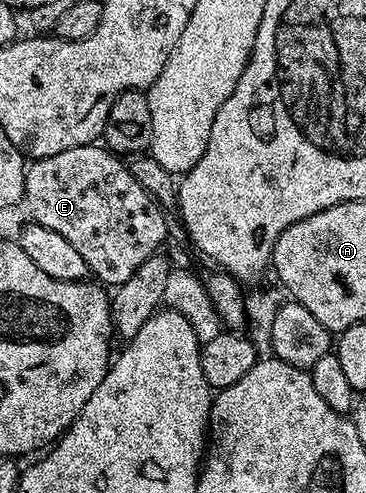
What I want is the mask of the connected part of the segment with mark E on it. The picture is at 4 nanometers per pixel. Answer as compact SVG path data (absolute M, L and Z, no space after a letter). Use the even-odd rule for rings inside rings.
M106 145L78 146L69 148L69 152L57 152L57 156L37 158L26 167L26 171L23 196L25 206L31 209L30 217L52 232L58 232L64 240L69 240L69 244L73 244L75 251L81 255L81 260L85 260L88 271L96 274L94 277L100 283L111 288L120 286L152 254L160 253L159 245L167 238L164 207L152 200L137 180L133 180L128 163L120 155L111 153Z

